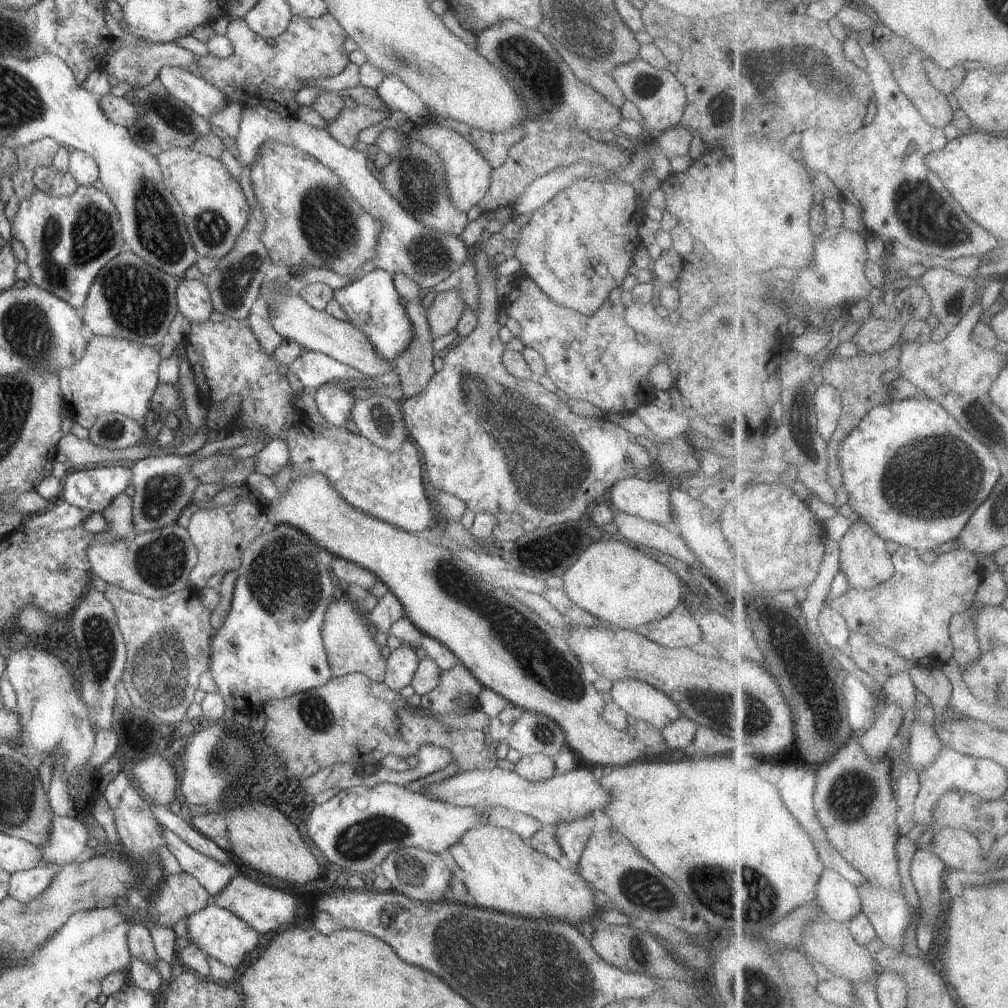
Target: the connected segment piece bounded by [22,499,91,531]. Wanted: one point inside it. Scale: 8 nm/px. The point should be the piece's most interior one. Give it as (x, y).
(61, 516)

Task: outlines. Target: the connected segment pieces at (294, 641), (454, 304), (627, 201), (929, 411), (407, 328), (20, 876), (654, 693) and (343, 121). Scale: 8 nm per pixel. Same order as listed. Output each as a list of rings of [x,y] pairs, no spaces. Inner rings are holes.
[[[277,523],[274,530],[270,530],[270,532],[266,532],[266,534],[260,534],[254,542],[250,542],[250,546],[248,546],[248,548],[244,550],[244,554],[242,554],[242,564],[240,564],[240,568],[237,568],[237,572],[238,578],[236,578],[230,612],[226,615],[224,626],[222,626],[220,630],[215,631],[214,638],[212,638],[210,668],[208,671],[218,687],[217,693],[222,696],[222,700],[224,700],[226,706],[228,706],[230,710],[250,716],[252,719],[258,712],[262,712],[264,702],[266,702],[268,698],[278,700],[290,698],[290,696],[294,696],[294,694],[298,694],[299,692],[306,692],[306,690],[324,686],[324,684],[333,677],[332,672],[330,672],[330,665],[323,643],[322,624],[324,624],[326,620],[328,606],[330,606],[330,602],[334,599],[332,595],[334,594],[334,582],[332,582],[332,578],[330,578],[328,562],[323,556],[320,547],[309,536],[296,530],[293,526],[284,523]]]
[[[446,290],[437,294],[430,308],[426,310],[434,339],[452,332],[462,318],[466,307],[466,302],[460,298],[460,292]]]
[[[582,178],[568,190],[558,192],[530,215],[530,220],[521,227],[513,243],[521,268],[556,304],[586,316],[594,314],[606,302],[612,290],[621,289],[626,274],[632,272],[633,254],[642,244],[638,227],[643,222],[645,212],[638,202],[636,187],[624,186],[615,180],[600,182]]]
[[[922,394],[921,397],[916,396],[916,398],[909,398],[903,401],[891,401],[890,403],[877,406],[875,410],[872,410],[862,420],[860,426],[842,442],[840,458],[842,458],[842,470],[844,470],[845,491],[849,494],[848,503],[855,512],[854,516],[864,518],[866,522],[870,522],[882,535],[882,538],[886,539],[886,542],[894,540],[900,545],[914,547],[920,552],[934,550],[934,548],[938,548],[938,546],[942,546],[946,542],[956,541],[956,538],[961,536],[972,517],[978,512],[978,508],[989,500],[990,494],[994,492],[994,488],[998,486],[998,482],[1002,478],[1002,462],[994,454],[994,450],[988,444],[984,444],[982,440],[978,440],[976,436],[972,436],[968,430],[964,430],[962,424],[958,422],[958,418],[954,418],[954,414],[950,414],[950,410],[946,410],[946,407],[942,406],[941,402],[936,402],[936,400],[926,394]],[[952,438],[956,438],[956,440],[962,438],[966,444],[972,444],[972,446],[962,446],[960,440],[954,444]]]
[[[374,269],[360,280],[355,280],[342,288],[334,290],[333,298],[342,306],[348,316],[348,322],[374,346],[374,350],[390,362],[395,369],[396,358],[410,346],[414,338],[414,326],[406,314],[406,308],[401,302],[401,296],[396,290],[393,275],[384,269]]]
[[[42,864],[34,868],[12,873],[9,878],[9,896],[18,902],[32,902],[47,886],[60,870],[56,864]]]
[[[636,679],[613,681],[612,700],[632,718],[650,722],[661,729],[680,718],[676,703],[661,690]]]
[[[357,103],[356,108],[347,108],[344,105],[340,116],[334,122],[330,122],[327,130],[342,146],[354,148],[353,145],[358,142],[358,133],[362,129],[376,126],[388,117],[388,114],[382,114],[381,111],[372,110],[362,104]]]

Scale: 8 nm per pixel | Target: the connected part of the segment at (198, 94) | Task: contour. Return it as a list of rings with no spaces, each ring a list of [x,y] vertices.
[[[164,66],[157,77],[173,98],[206,119],[218,110],[231,108],[223,92],[182,66]]]

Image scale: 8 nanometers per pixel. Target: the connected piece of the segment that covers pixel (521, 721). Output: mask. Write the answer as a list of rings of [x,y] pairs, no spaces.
[[[524,709],[524,714],[515,720],[514,725],[509,729],[505,729],[505,738],[510,744],[510,748],[515,748],[522,755],[531,755],[540,753],[544,756],[555,758],[558,756],[560,749],[565,745],[565,736],[562,729],[548,716],[527,711]]]

